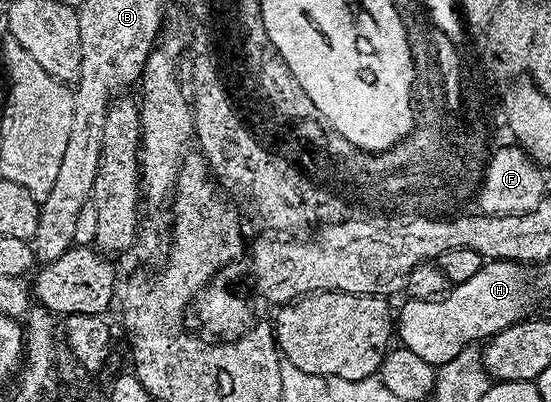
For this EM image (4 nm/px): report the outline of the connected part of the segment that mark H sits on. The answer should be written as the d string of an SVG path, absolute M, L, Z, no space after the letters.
M511 260L486 261L468 282L454 285L438 300L406 299L397 314L397 336L400 343L432 366L450 363L465 347L516 324L525 315L529 284L521 276L522 269Z

